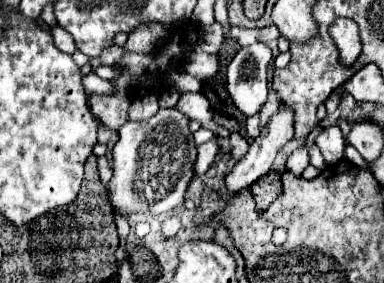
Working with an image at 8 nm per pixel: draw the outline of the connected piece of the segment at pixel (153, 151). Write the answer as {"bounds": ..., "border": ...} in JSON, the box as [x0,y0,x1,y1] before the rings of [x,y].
{"bounds":[108,109,198,219],"border":[[[160,109],[152,119],[130,121],[120,127],[120,139],[112,149],[114,175],[108,185],[108,205],[114,217],[128,219],[134,213],[166,213],[184,203],[184,193],[194,179],[198,147],[192,141],[188,119],[174,109]]]}

